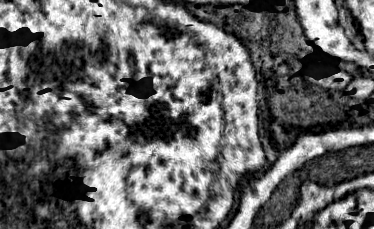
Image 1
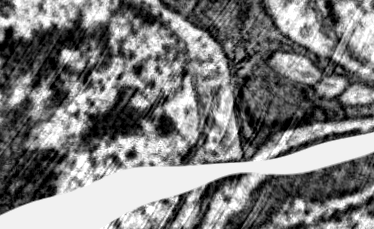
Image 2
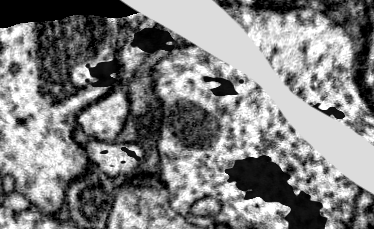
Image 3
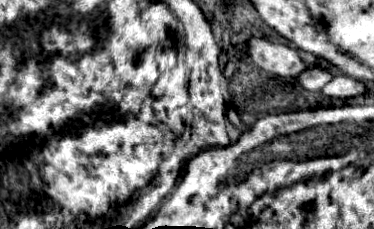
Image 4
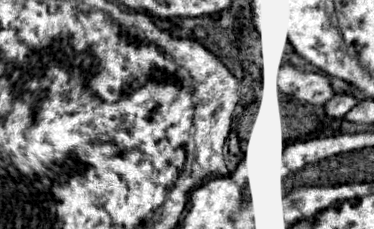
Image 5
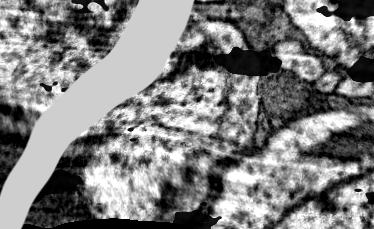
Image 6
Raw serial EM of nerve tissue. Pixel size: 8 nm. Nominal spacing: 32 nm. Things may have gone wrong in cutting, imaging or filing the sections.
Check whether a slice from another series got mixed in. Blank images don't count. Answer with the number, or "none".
3

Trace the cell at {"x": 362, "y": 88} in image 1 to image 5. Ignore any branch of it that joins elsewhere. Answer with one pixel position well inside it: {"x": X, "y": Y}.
{"x": 340, "y": 105}

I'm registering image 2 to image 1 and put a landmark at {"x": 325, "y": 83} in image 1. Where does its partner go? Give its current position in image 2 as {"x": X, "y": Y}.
{"x": 299, "y": 76}

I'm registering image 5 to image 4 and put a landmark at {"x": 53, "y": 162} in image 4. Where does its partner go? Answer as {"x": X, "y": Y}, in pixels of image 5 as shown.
{"x": 64, "y": 201}

